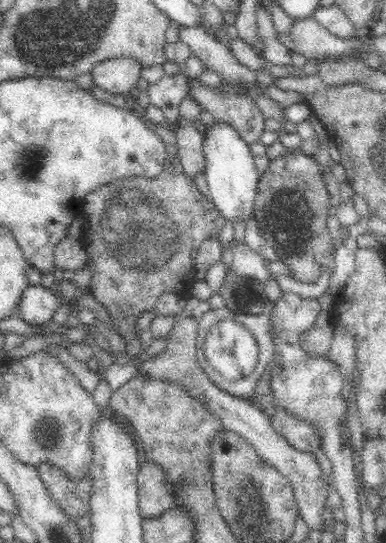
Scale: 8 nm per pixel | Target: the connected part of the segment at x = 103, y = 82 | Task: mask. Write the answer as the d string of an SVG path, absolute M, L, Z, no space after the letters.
M132 57L104 60L92 68L93 85L110 93L125 95L136 87L143 67Z

